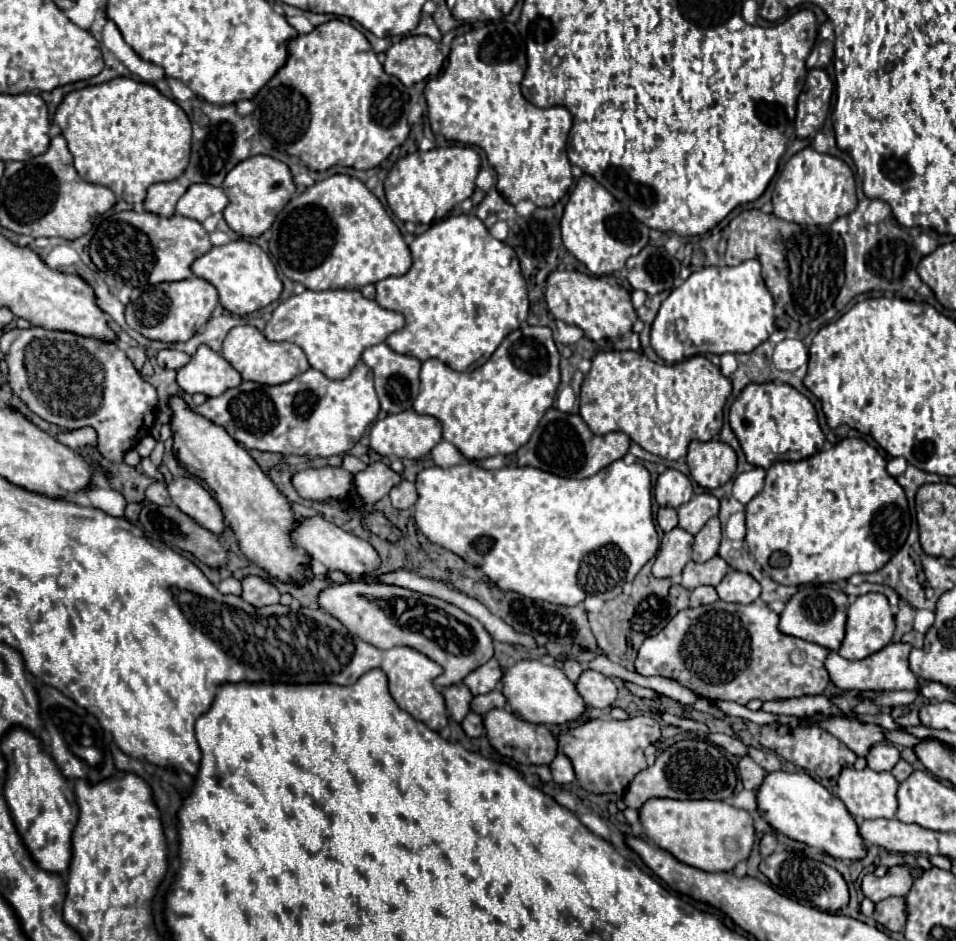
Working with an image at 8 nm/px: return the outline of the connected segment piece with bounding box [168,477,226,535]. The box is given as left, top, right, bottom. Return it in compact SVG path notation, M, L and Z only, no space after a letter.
M178 477L168 483L168 493L172 497L172 503L182 509L182 513L192 517L198 525L216 535L224 533L226 523L222 509L218 501L200 483L188 477Z

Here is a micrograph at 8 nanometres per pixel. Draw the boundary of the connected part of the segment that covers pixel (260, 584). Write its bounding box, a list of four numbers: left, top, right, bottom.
[242,575,278,607]

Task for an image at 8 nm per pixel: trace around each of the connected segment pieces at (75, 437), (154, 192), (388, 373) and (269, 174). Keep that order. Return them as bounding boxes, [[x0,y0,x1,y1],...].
[[58,427,98,449],[144,179,190,217],[362,343,420,413],[224,155,296,239]]

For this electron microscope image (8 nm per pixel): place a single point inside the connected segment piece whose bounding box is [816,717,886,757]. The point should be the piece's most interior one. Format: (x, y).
(858, 736)

